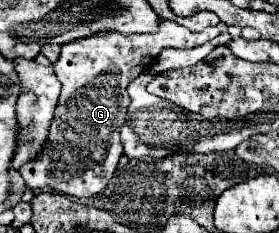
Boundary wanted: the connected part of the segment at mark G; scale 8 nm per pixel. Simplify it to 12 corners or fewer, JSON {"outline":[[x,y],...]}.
{"outline":[[218,28],[62,44],[46,152],[26,186],[90,198],[122,156],[126,86]]}

